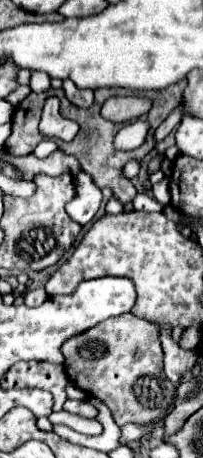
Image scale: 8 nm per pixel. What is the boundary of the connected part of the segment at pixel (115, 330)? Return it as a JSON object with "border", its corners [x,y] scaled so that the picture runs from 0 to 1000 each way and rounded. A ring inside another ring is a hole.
{"border":[[[601,686],[473,707],[453,721],[424,721],[414,729],[325,747],[305,769],[325,777],[315,803],[335,825],[433,865],[522,878],[581,930],[631,921],[759,921],[828,895],[828,882],[857,869],[867,847],[847,834],[828,834],[828,825],[808,825],[798,812],[808,773],[788,755],[788,716],[729,699],[670,694],[660,686]],[[670,834],[680,869],[660,852]]]}

